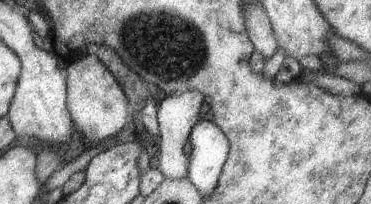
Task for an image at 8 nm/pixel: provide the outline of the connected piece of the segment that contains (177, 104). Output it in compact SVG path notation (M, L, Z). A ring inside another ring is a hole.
M185 91L167 96L158 106L158 124L161 136L158 169L167 179L180 179L188 176L190 156L185 154L185 144L189 142L192 128L199 121L199 110L205 100L207 99L202 92Z

